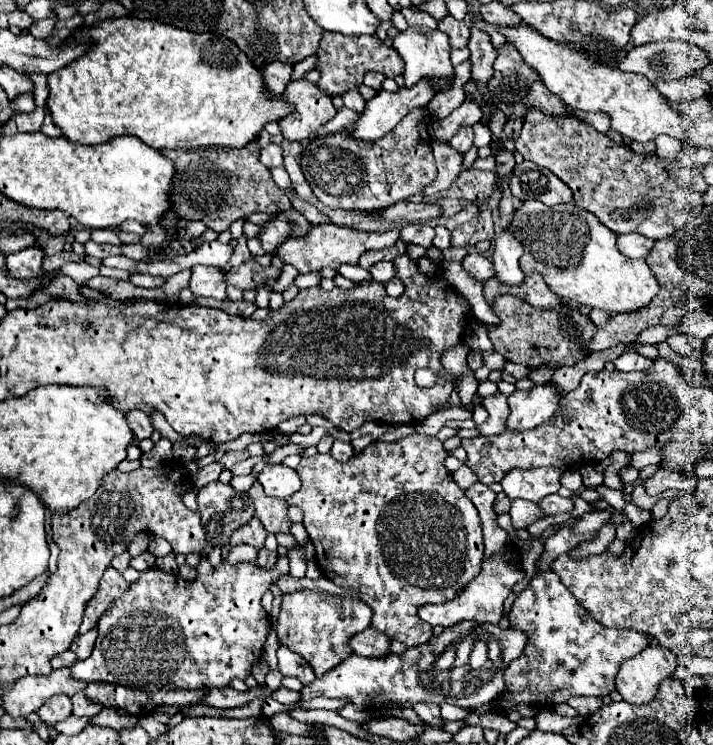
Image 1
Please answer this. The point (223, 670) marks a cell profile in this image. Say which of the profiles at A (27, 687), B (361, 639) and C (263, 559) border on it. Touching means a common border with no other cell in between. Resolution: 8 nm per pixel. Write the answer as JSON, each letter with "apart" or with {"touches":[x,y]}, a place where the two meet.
{"A":{"touches":[76,679]},"B":"apart","C":{"touches":[267,568]}}

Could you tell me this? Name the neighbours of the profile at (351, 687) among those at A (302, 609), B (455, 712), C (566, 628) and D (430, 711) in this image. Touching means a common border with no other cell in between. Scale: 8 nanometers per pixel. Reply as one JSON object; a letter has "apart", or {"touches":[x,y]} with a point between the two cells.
{"A":{"touches":[335,665]},"B":{"touches":[454,705]},"C":{"touches":[506,667]},"D":{"touches":[426,701]}}

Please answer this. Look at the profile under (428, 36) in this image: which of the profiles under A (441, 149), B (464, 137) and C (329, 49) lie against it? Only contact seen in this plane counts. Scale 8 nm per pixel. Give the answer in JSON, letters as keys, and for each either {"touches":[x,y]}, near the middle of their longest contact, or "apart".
{"A":"apart","B":"apart","C":{"touches":[400,57]}}

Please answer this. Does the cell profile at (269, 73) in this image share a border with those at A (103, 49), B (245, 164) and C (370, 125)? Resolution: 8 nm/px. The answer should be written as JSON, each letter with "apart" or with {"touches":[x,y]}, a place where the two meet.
{"A":{"touches":[265,85]},"B":"apart","C":"apart"}

